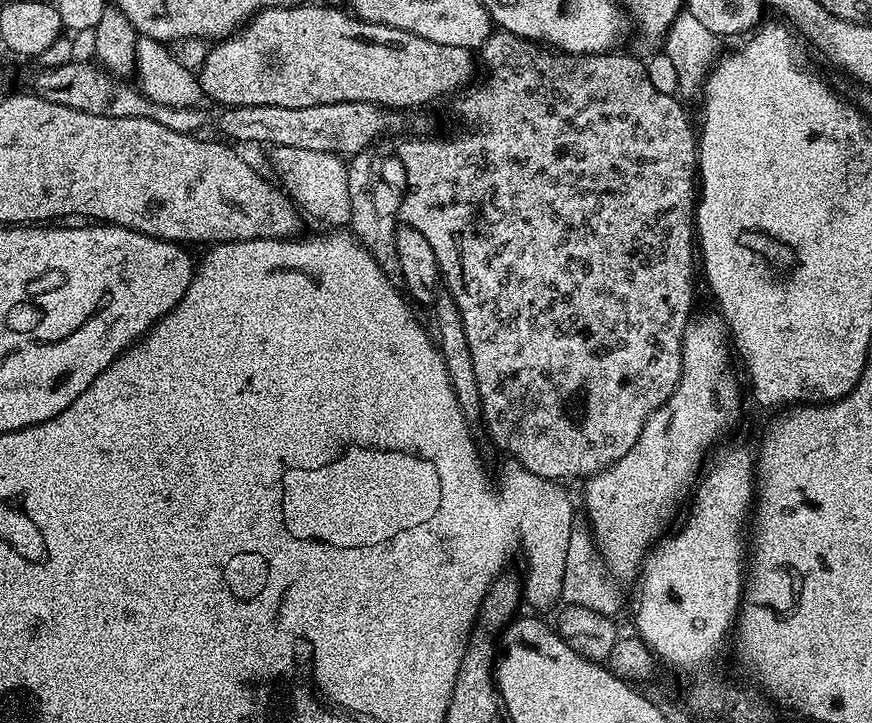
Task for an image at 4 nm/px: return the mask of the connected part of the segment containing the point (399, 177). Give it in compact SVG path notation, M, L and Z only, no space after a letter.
M373 146L362 150L357 156L351 157L346 165L350 188L350 210L352 211L350 231L360 241L360 245L374 258L374 262L378 262L382 274L386 274L392 284L403 285L402 266L400 265L398 246L396 245L396 230L400 220L402 189L405 187L406 181L404 178L404 167L399 155L395 151L383 152L380 146Z

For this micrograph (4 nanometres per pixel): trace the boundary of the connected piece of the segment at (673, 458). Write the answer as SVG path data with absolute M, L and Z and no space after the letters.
M716 314L713 316L693 315L682 338L680 385L661 408L654 410L654 414L650 414L630 454L626 454L626 458L618 458L618 462L614 462L606 470L602 470L597 476L587 481L586 515L588 522L591 524L596 545L616 580L635 581L639 577L644 558L653 545L661 539L665 531L663 528L667 526L672 511L684 499L685 503L695 489L706 464L704 455L708 451L709 453L713 451L712 443L727 428L735 426L736 419L740 416L740 384L736 381L735 374L732 373L732 360L734 361L734 352L730 347L730 333L723 319Z

